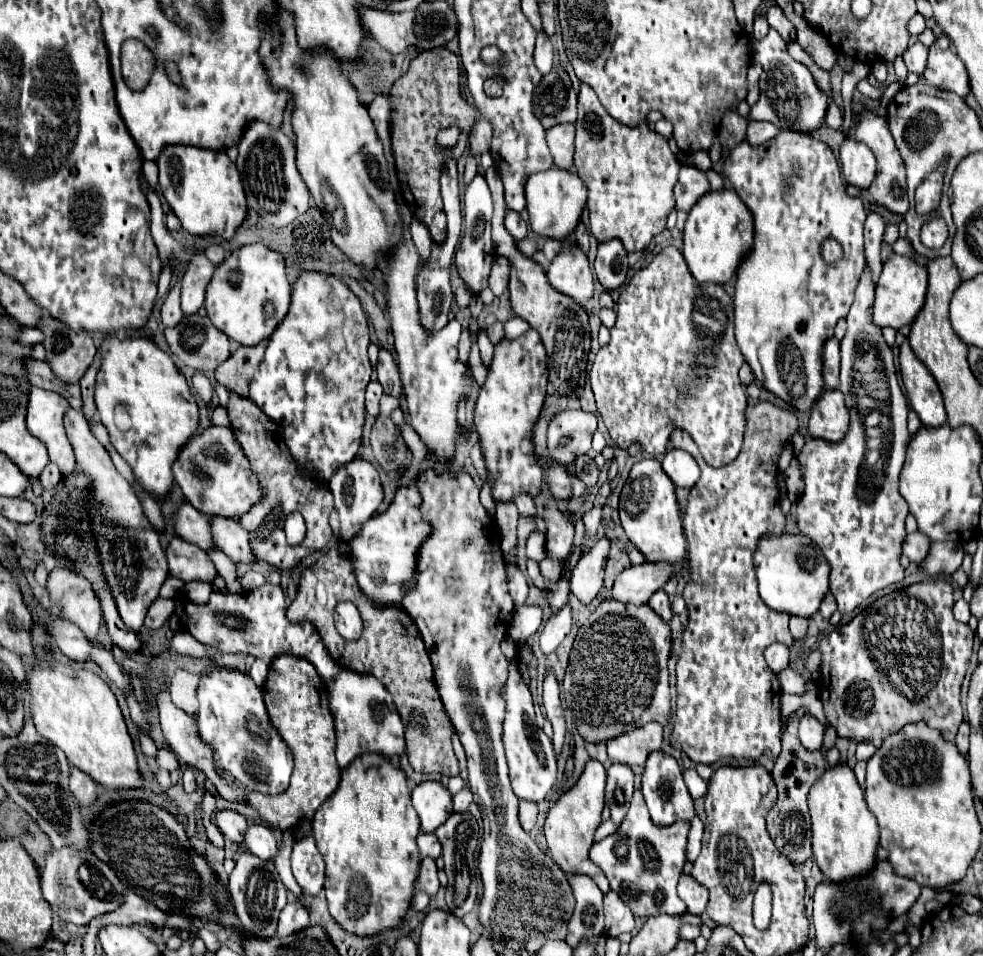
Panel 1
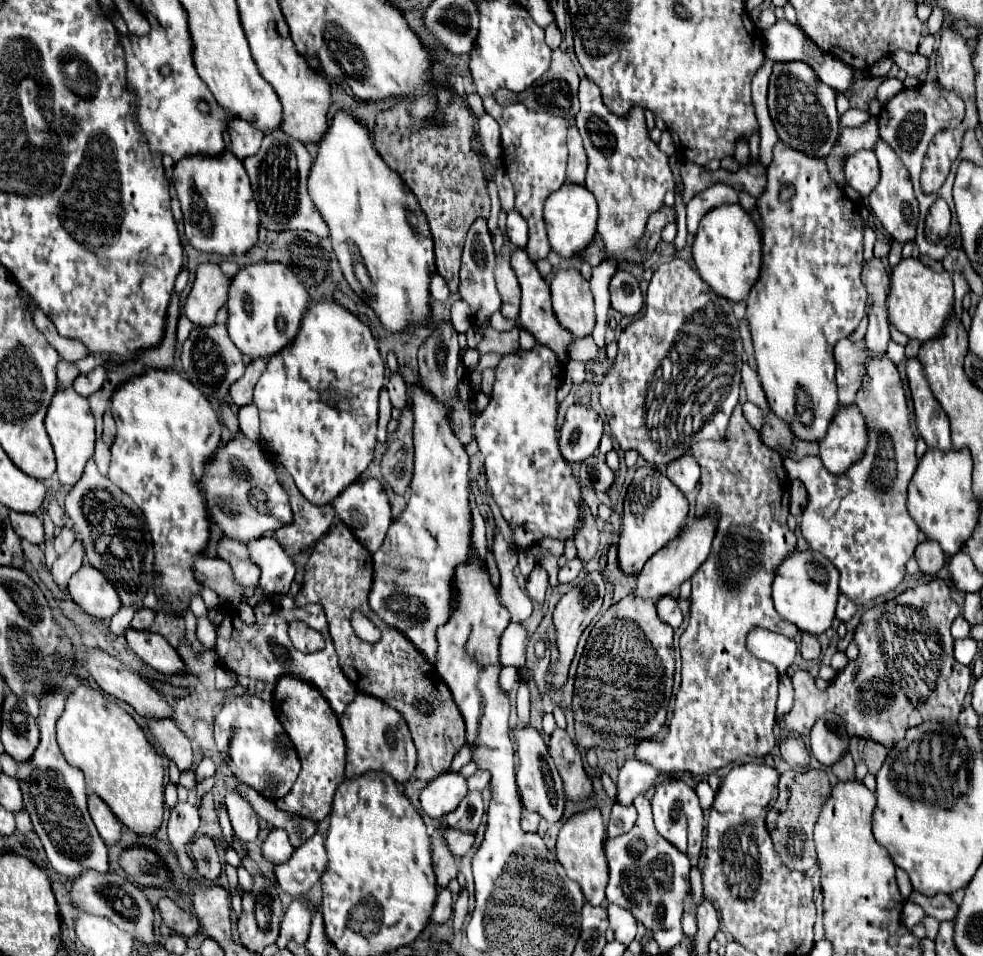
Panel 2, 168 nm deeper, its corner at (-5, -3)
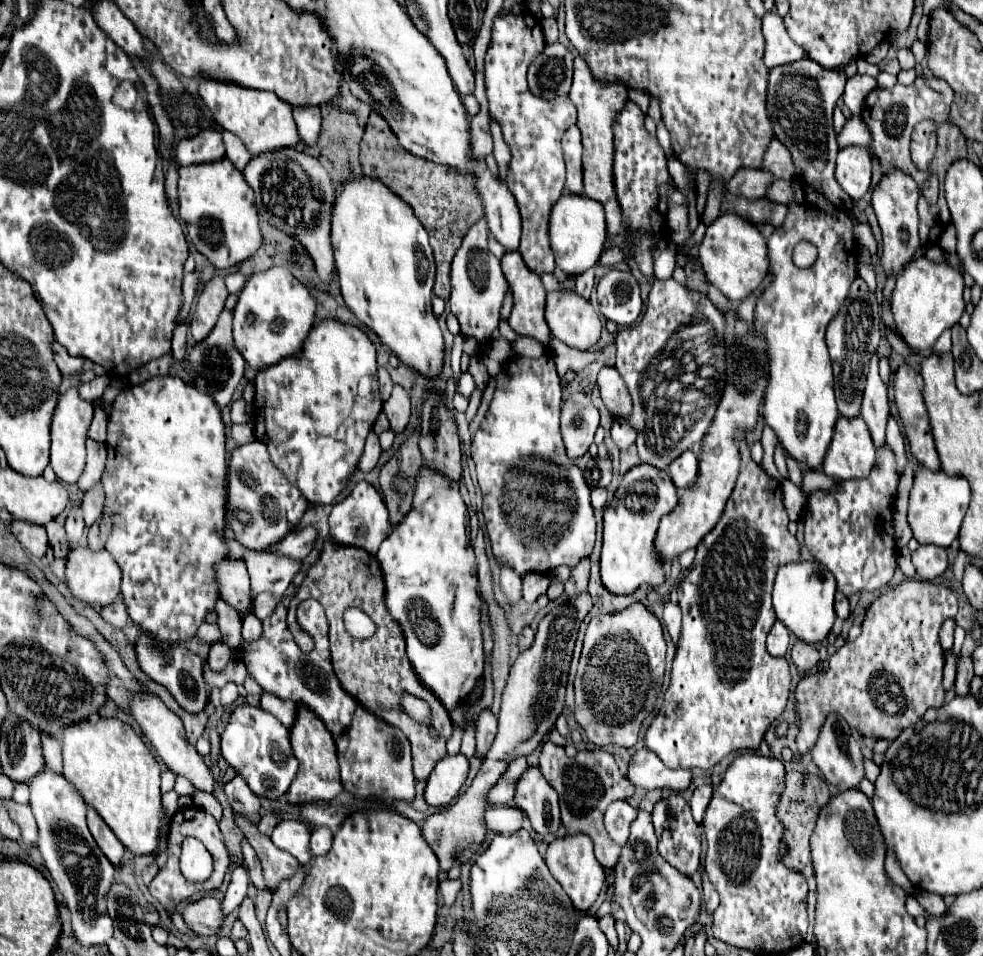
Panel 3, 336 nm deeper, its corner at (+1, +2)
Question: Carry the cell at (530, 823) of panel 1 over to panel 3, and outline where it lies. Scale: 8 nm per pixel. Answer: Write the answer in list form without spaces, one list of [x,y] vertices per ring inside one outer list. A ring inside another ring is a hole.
[[[489,808],[485,812],[485,826],[493,832],[503,832],[503,834],[511,834],[517,832],[523,826],[525,814],[519,808]]]

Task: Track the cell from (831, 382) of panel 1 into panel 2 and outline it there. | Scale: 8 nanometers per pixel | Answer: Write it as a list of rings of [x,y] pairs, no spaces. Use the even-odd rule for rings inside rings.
[[[843,339],[835,345],[835,363],[837,363],[837,387],[839,387],[839,405],[855,405],[855,393],[863,387],[865,379],[865,341]]]

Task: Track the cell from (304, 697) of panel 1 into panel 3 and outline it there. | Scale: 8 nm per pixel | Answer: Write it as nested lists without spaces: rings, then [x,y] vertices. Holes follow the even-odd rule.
[[[297,706],[297,718],[289,732],[291,732],[291,746],[293,746],[295,758],[299,760],[299,770],[291,788],[287,790],[287,802],[289,804],[303,804],[303,802],[319,804],[319,802],[329,802],[335,796],[339,796],[343,790],[343,784],[339,778],[335,738],[325,730],[317,714],[313,714],[311,710],[305,710],[305,706]]]

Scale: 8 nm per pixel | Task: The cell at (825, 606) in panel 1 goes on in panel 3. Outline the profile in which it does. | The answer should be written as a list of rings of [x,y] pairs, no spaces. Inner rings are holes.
[[[837,592],[835,594],[835,614],[839,616],[839,618],[849,618],[849,600],[847,600],[847,596],[843,596],[841,592]]]

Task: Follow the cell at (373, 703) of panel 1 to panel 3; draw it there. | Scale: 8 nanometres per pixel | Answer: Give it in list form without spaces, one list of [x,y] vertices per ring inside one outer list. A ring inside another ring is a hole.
[[[357,706],[349,730],[337,740],[337,754],[341,766],[343,788],[359,798],[379,800],[413,800],[415,776],[411,770],[411,746],[405,734],[389,722],[369,714],[363,706]]]

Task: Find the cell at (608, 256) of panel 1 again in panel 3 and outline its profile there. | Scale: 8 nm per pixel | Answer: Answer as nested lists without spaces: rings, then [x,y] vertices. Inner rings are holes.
[[[611,270],[597,284],[599,310],[607,320],[621,326],[631,326],[641,314],[639,284],[631,272]]]

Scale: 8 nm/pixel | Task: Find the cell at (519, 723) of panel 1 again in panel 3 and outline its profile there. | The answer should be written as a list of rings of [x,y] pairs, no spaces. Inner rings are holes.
[[[529,766],[515,784],[513,802],[517,808],[525,810],[533,828],[539,834],[557,832],[559,820],[559,800],[557,792],[545,782],[539,766]]]

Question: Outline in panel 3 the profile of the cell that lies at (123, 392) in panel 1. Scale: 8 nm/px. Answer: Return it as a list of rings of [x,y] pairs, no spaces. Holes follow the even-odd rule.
[[[155,376],[143,384],[125,388],[117,400],[113,402],[113,410],[107,420],[107,466],[101,478],[101,484],[105,488],[105,512],[115,514],[115,530],[111,538],[107,540],[105,548],[107,552],[117,560],[119,568],[123,570],[123,582],[121,582],[121,594],[125,596],[127,612],[131,620],[141,626],[141,630],[151,632],[163,648],[169,648],[177,642],[183,642],[187,638],[193,638],[197,634],[199,624],[205,620],[205,612],[215,608],[215,598],[219,596],[213,564],[223,560],[227,556],[227,544],[225,544],[225,472],[227,472],[227,452],[225,452],[225,426],[219,414],[217,404],[209,394],[201,394],[193,384],[183,382],[175,376]]]

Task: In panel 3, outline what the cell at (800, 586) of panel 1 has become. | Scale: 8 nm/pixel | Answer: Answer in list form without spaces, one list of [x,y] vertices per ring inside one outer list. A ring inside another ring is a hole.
[[[817,560],[807,562],[791,562],[779,568],[775,588],[773,588],[773,606],[777,612],[777,618],[803,642],[815,644],[821,642],[833,622],[835,622],[835,610],[833,610],[833,596],[835,596],[835,578],[825,566],[821,566]]]

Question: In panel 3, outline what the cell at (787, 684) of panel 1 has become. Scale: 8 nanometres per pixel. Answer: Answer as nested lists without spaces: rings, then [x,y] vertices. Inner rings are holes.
[[[907,580],[895,590],[877,596],[867,608],[861,636],[837,650],[831,656],[831,666],[825,672],[801,678],[795,688],[795,712],[799,718],[796,760],[801,761],[811,750],[813,742],[817,740],[817,732],[829,712],[839,712],[847,720],[847,724],[863,736],[893,740],[905,728],[915,726],[915,722],[919,722],[929,708],[943,706],[947,692],[943,688],[945,658],[939,644],[939,628],[943,620],[951,616],[957,616],[957,596],[943,584]]]

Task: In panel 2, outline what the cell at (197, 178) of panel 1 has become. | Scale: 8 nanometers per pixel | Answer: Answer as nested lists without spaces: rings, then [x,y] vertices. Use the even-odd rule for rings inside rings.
[[[233,153],[219,157],[185,157],[173,167],[173,187],[179,195],[185,235],[203,253],[243,255],[257,243],[259,211],[243,163]]]

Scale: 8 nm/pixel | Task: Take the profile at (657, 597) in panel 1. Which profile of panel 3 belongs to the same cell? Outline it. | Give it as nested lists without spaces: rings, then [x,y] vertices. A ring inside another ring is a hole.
[[[667,602],[667,604],[665,604],[663,622],[665,622],[665,626],[667,626],[673,642],[677,642],[679,630],[681,630],[681,610],[679,610],[677,604],[673,604],[673,602]]]

